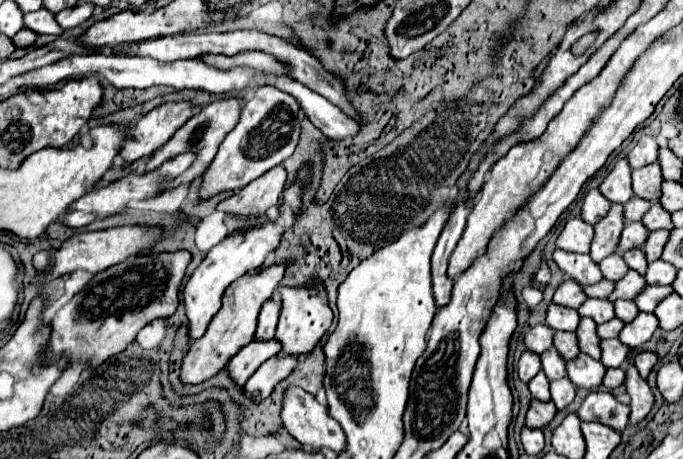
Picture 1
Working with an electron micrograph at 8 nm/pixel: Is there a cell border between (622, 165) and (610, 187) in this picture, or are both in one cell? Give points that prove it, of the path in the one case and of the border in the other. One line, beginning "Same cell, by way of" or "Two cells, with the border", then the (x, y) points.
Same cell, by way of (613, 176)

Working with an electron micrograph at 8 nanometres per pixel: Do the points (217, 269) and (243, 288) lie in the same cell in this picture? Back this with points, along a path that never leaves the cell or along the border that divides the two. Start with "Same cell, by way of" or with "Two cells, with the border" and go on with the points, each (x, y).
Two cells, with the border (193, 340), (198, 340), (204, 336), (210, 321), (221, 309), (226, 289), (234, 281), (250, 272)

